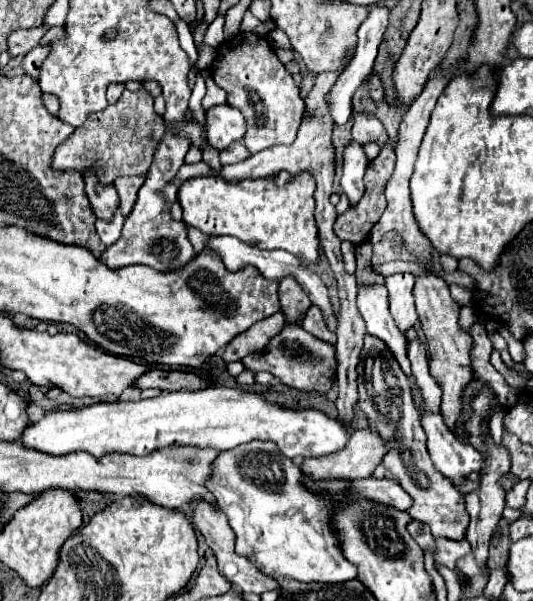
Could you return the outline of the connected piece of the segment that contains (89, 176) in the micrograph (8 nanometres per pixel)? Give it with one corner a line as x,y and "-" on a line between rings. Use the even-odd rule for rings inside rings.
94,170
84,172
84,184
94,214
98,218
110,218
110,214
114,214
114,206
118,206
118,194
114,186
100,184

